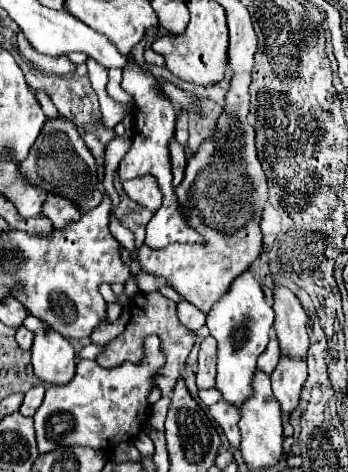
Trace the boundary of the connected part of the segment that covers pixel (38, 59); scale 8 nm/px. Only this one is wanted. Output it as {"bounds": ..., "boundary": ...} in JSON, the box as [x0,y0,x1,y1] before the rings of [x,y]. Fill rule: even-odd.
{"bounds":[17,32,75,76],"boundary":[[[21,32],[17,34],[17,48],[19,48],[19,54],[23,58],[27,58],[35,68],[39,68],[43,72],[51,72],[55,76],[63,76],[63,74],[71,74],[75,70],[75,64],[69,62],[67,56],[45,56],[45,54],[39,54],[27,42],[27,38]]]}

